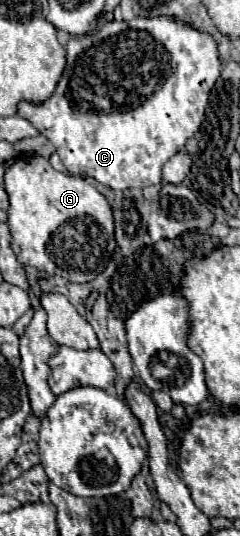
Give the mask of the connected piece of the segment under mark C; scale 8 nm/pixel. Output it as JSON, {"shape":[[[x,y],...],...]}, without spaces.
{"shape":[[[166,16],[154,20],[134,18],[130,22],[112,20],[92,36],[70,38],[66,58],[68,64],[56,86],[56,94],[42,104],[20,102],[16,114],[26,118],[54,144],[70,174],[90,176],[112,190],[160,184],[162,166],[202,126],[210,90],[222,70],[214,38]]]}

